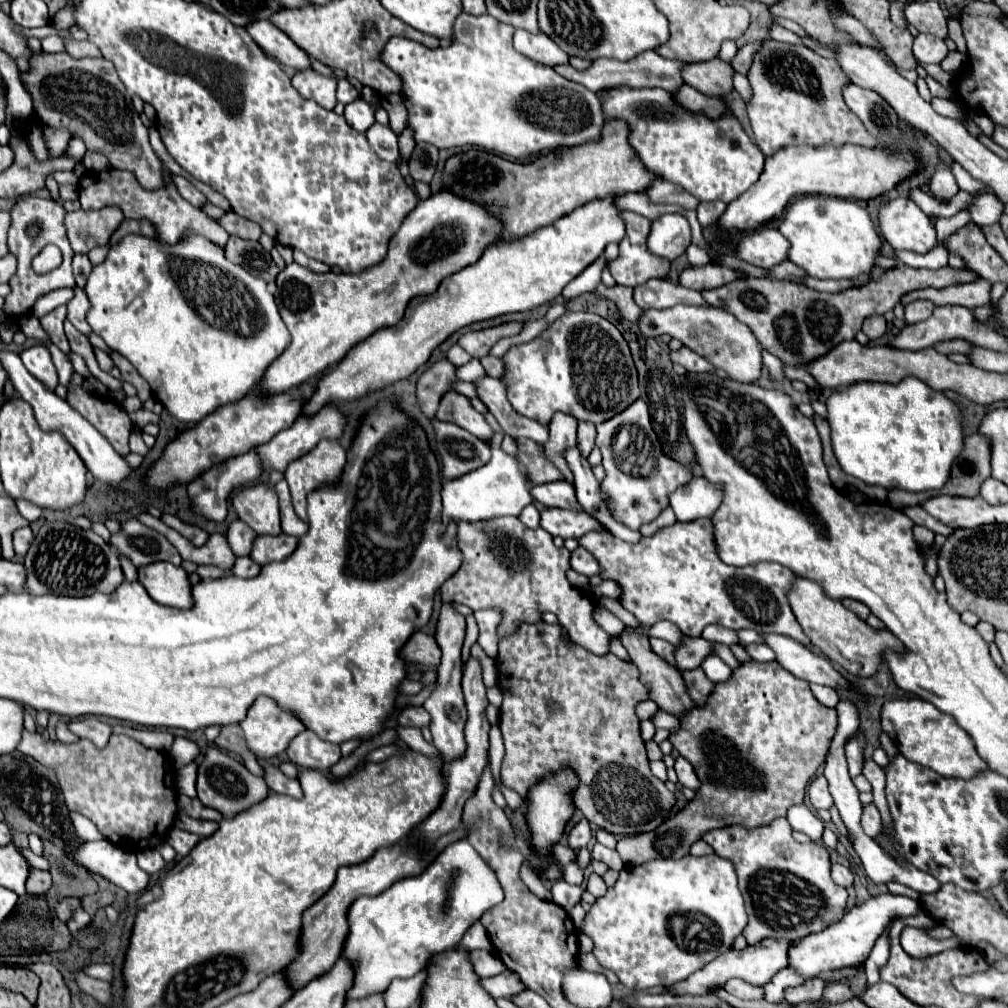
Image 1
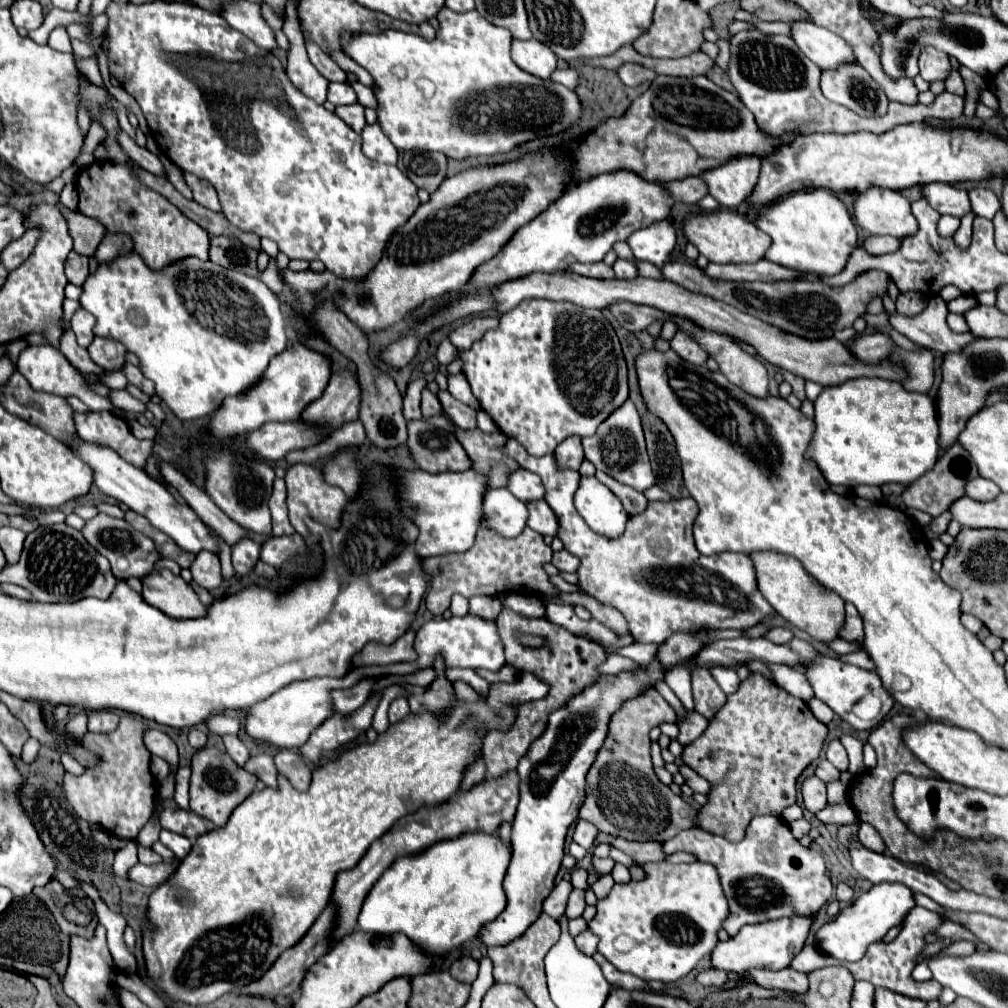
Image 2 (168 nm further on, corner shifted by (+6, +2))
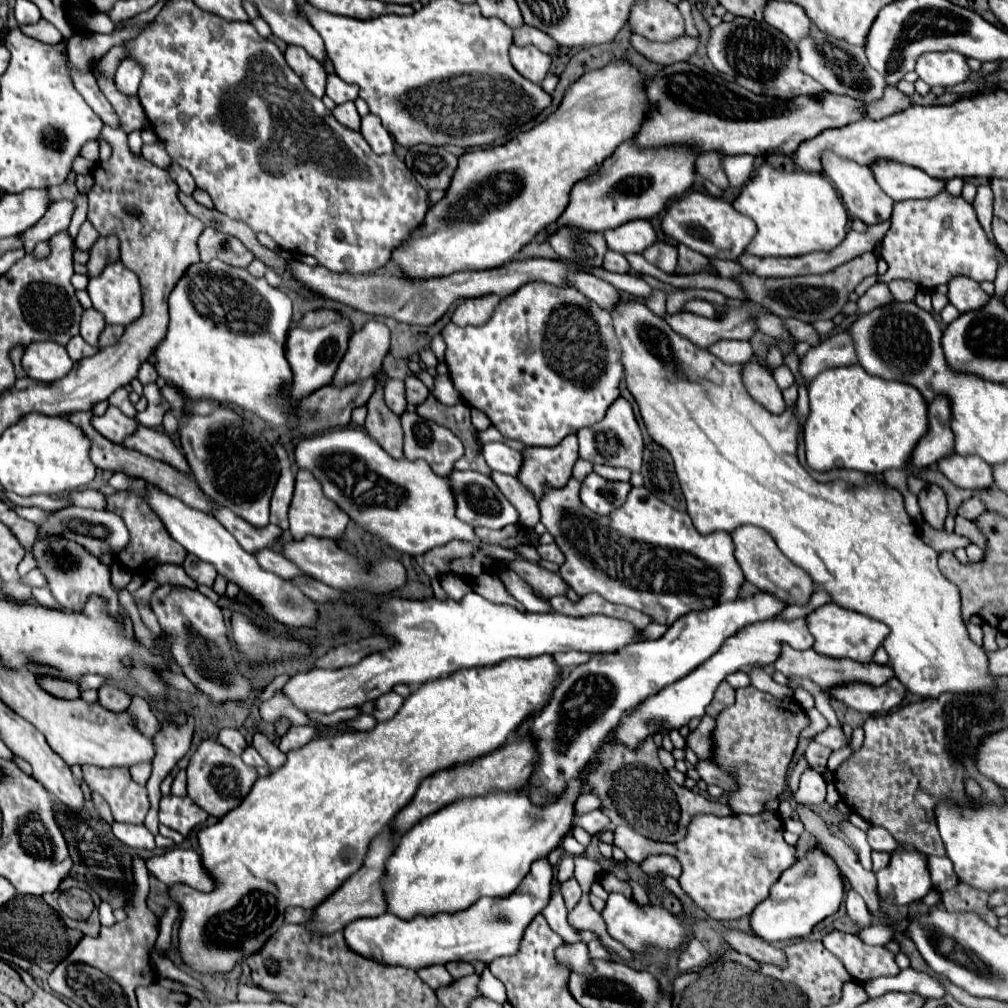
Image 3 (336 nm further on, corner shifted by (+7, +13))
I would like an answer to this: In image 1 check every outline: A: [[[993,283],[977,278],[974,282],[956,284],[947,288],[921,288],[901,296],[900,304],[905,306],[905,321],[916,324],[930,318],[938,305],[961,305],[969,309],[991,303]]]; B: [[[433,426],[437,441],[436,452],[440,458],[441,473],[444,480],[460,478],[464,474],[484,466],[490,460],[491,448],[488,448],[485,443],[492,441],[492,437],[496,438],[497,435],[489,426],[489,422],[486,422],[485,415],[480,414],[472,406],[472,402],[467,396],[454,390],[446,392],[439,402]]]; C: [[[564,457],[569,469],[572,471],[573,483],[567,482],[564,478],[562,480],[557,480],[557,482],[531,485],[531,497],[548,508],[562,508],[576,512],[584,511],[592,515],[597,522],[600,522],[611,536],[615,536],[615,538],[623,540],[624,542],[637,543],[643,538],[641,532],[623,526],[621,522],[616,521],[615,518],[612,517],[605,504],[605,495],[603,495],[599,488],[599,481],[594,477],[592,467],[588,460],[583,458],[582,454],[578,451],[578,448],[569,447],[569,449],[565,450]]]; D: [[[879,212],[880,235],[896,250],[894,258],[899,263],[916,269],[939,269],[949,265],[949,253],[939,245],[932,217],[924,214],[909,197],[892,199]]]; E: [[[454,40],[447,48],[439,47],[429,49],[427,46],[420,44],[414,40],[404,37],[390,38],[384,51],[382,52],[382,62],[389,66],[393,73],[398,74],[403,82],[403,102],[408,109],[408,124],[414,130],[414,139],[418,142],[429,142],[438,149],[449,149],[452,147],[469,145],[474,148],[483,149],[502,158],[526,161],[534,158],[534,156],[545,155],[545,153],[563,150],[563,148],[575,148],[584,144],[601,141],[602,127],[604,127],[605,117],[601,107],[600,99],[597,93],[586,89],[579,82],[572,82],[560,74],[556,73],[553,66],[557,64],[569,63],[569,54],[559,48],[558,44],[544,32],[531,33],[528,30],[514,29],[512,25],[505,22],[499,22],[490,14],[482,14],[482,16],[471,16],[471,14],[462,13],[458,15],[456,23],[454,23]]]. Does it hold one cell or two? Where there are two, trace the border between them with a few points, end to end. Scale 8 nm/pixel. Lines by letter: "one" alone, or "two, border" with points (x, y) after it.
A: two, border (934, 306), (928, 299), (917, 298), (905, 307)
B: two, border (435, 419), (459, 425), (484, 443)
C: two, border (573, 483), (575, 497), (583, 510)
D: two, border (939, 245), (925, 253), (915, 253), (909, 250), (896, 251)
E: two, border (515, 29), (512, 34), (512, 46), (536, 62), (552, 67)

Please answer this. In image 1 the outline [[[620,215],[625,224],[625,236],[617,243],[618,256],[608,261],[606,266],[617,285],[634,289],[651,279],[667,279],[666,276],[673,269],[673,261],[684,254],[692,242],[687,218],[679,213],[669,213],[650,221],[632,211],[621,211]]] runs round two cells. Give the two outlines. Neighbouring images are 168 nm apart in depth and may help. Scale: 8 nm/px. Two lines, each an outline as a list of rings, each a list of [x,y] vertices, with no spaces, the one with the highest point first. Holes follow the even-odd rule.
[[[621,211],[620,215],[625,224],[625,236],[621,242],[617,243],[619,247],[618,256],[608,261],[606,266],[617,285],[634,289],[636,286],[641,286],[651,279],[667,279],[666,276],[673,269],[673,262],[650,253],[650,249],[647,246],[647,238],[650,235],[652,221],[645,218],[644,215],[632,211]]]
[[[669,213],[653,220],[647,238],[650,253],[671,262],[684,254],[692,242],[691,227],[686,219],[682,214]]]

